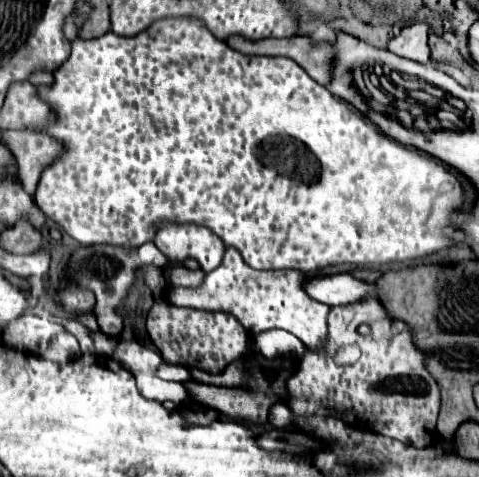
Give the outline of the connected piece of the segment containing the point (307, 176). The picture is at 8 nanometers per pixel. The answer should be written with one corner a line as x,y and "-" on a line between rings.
179,17
179,19
157,19
147,31
133,37
119,37
115,33
105,33
99,39
71,41
71,55
53,73
51,85
39,85
39,97
47,99
55,111
59,111
59,123
49,129
41,129
49,137
63,145
63,153
47,165
41,173
35,191
37,207
57,225
65,229
81,245
121,245
139,247
151,241
151,227
163,221
169,223
195,223
211,229
225,247
235,247
243,261
253,269
297,269
311,273
327,265
355,263
407,263
419,259
439,249
447,249
453,241
443,233
451,225
451,215
463,203
463,189
459,175
455,175
441,161
397,141
391,141
381,129
377,129
359,111
353,111
345,101
331,95
325,87
319,87
293,59
283,57
261,57
243,55
233,51
227,43
215,39
199,19

